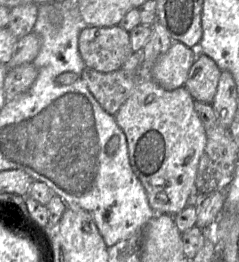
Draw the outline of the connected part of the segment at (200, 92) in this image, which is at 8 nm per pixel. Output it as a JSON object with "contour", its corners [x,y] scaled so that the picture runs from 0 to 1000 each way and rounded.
{"contour":[[[828,198],[799,252],[770,332],[812,382],[887,397],[908,351],[925,267],[891,225]]]}

